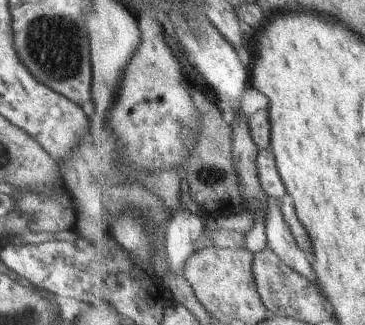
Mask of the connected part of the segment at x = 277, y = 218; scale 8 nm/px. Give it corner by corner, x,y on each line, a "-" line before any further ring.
267,195
267,215
264,220
267,238
266,248
272,249
286,266
308,277
323,294
317,284
317,277
312,266
310,254
305,253
296,242
287,218
284,216
282,204
277,198

